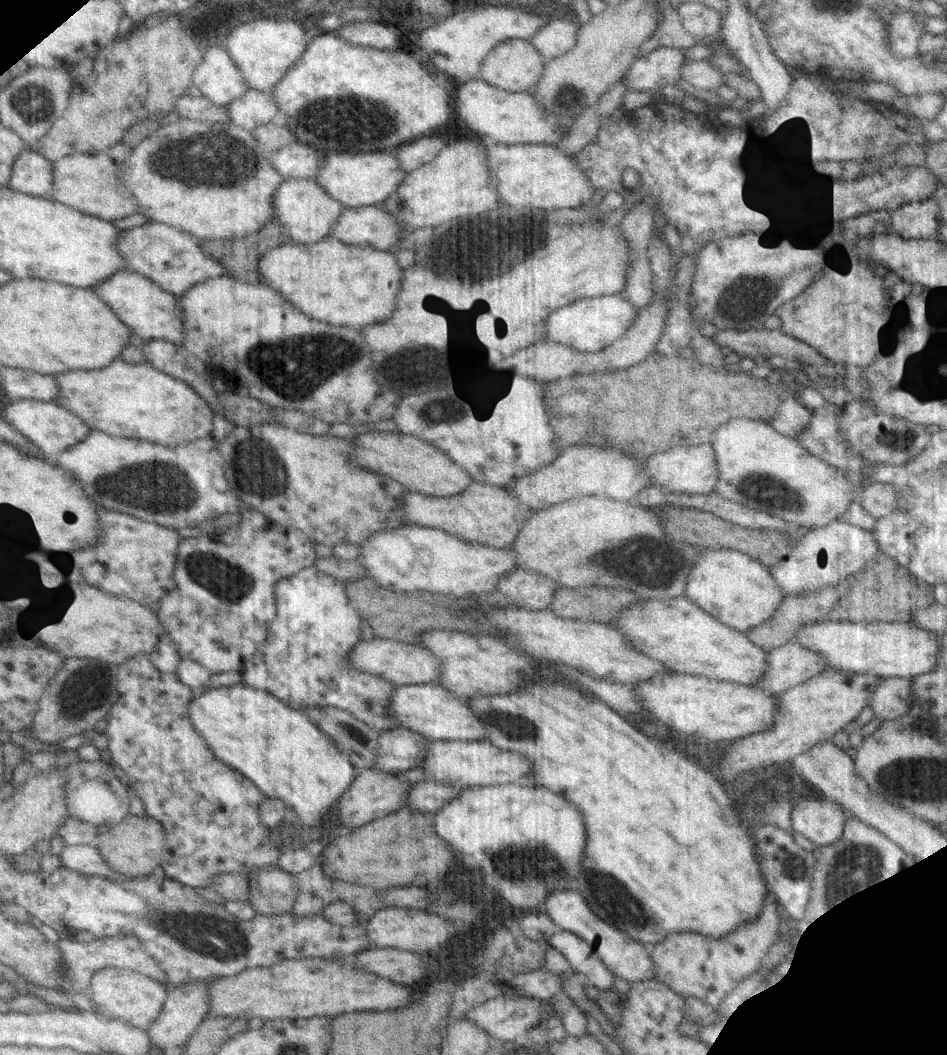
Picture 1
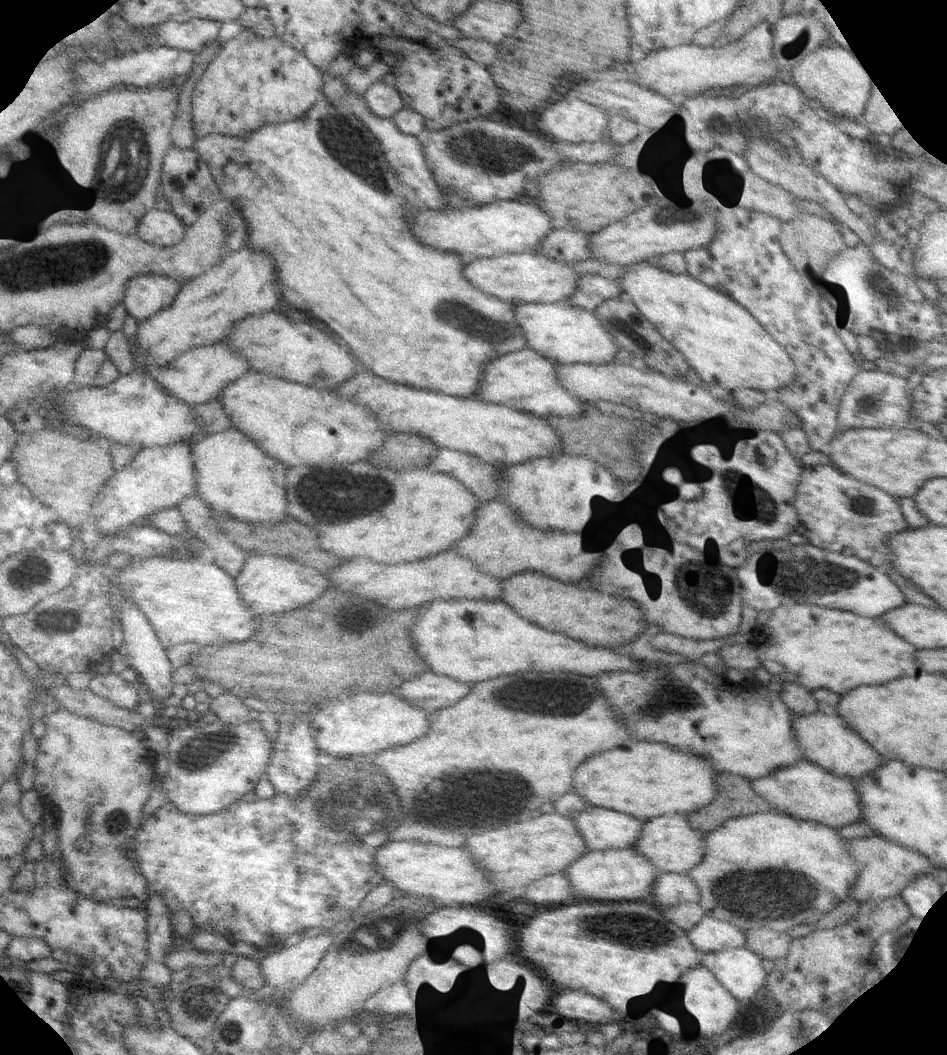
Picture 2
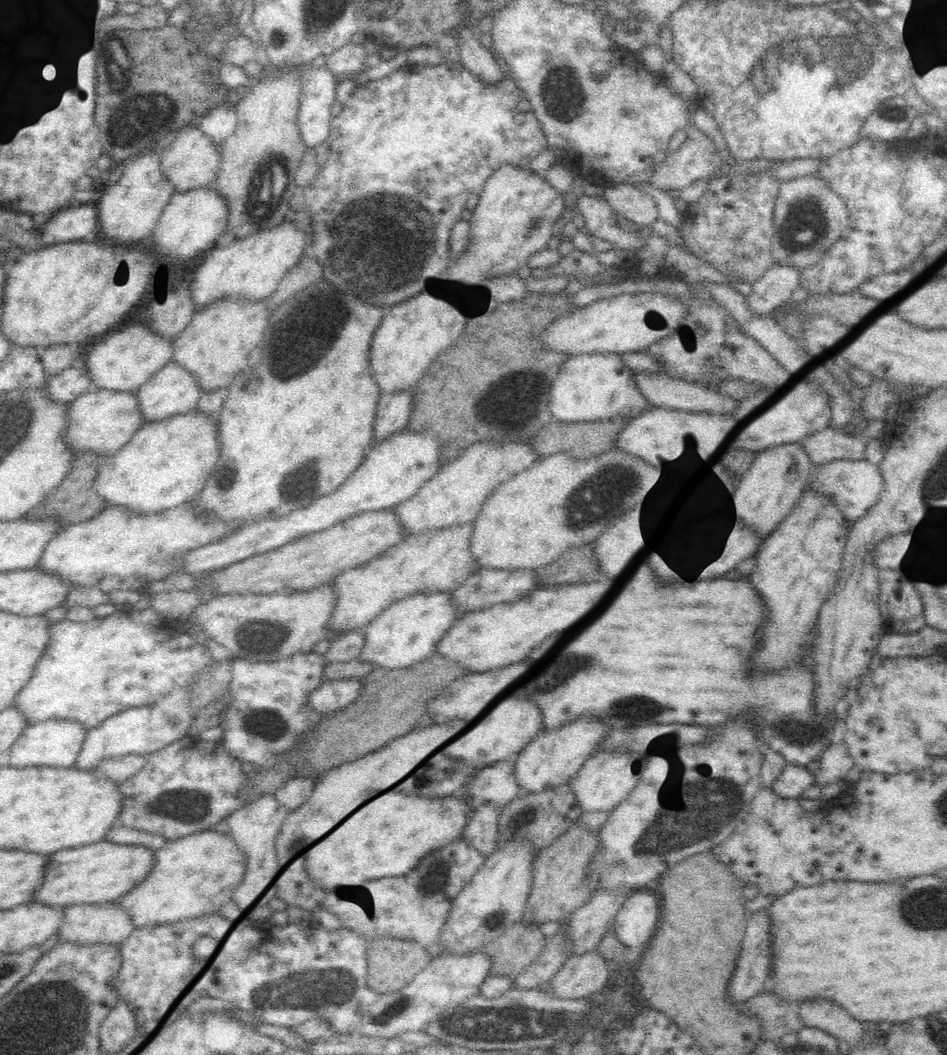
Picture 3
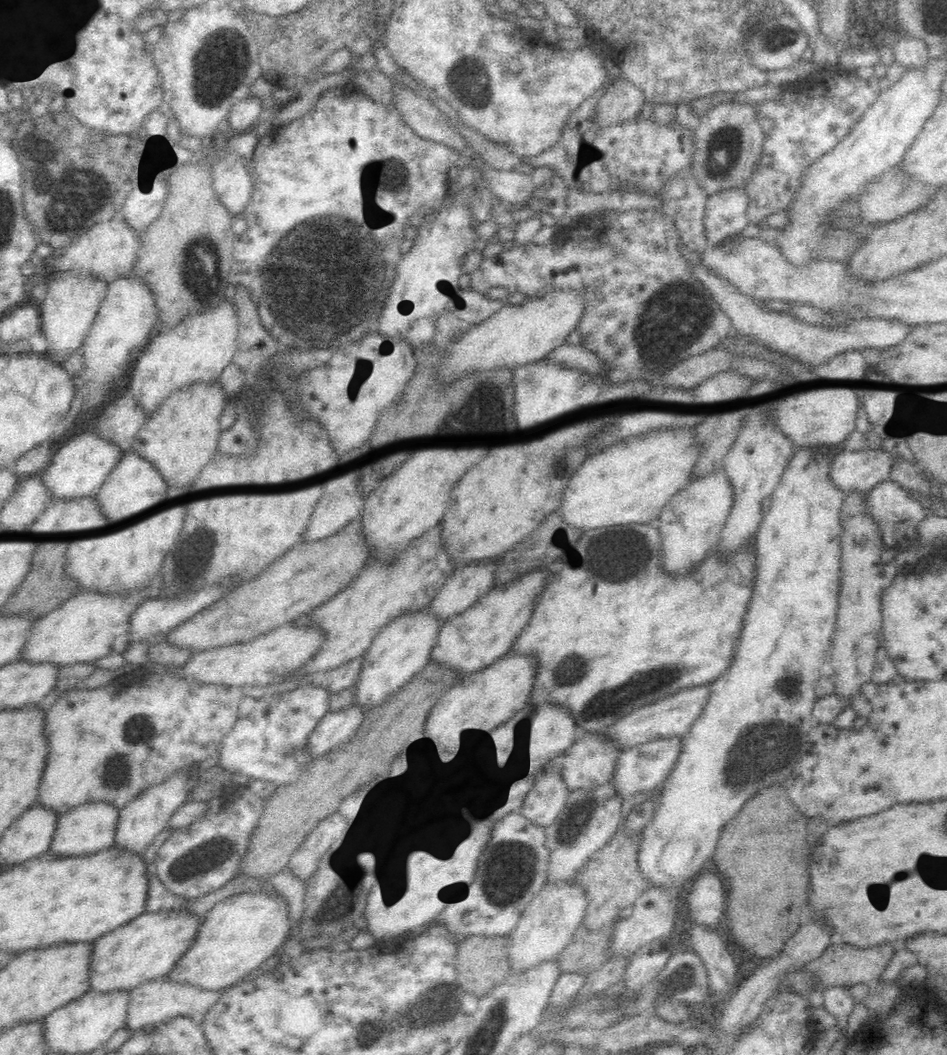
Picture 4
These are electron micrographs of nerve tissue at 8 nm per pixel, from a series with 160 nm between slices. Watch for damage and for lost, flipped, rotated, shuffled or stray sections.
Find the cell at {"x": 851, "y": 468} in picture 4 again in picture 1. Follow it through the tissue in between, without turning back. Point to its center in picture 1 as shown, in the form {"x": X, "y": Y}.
{"x": 823, "y": 822}

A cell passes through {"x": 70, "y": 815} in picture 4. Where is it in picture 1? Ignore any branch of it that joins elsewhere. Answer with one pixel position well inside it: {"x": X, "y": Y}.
{"x": 55, "y": 429}

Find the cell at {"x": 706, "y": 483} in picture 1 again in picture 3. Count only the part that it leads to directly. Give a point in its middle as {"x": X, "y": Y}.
{"x": 592, "y": 385}

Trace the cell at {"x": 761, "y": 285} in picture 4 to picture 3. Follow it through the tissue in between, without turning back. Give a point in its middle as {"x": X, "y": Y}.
{"x": 881, "y": 344}

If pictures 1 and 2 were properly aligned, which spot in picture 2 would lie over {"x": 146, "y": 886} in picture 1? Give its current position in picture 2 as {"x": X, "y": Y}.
{"x": 801, "y": 188}

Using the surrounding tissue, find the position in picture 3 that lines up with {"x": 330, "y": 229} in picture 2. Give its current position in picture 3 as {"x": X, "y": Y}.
{"x": 767, "y": 651}

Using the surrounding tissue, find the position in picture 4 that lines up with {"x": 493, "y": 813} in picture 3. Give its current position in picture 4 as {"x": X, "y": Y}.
{"x": 556, "y": 801}

